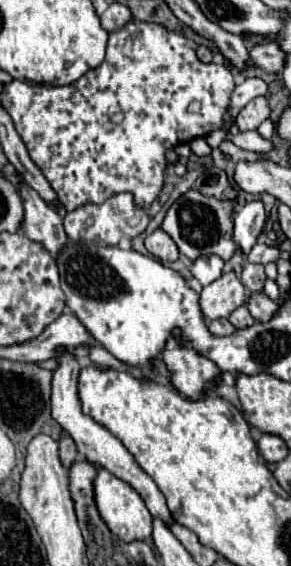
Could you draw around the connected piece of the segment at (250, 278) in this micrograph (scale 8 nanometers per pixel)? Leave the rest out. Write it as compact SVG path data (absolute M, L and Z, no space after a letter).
M243 262L241 282L251 292L263 290L263 282L265 282L265 270L263 270L263 266L261 264L251 264L251 262Z

